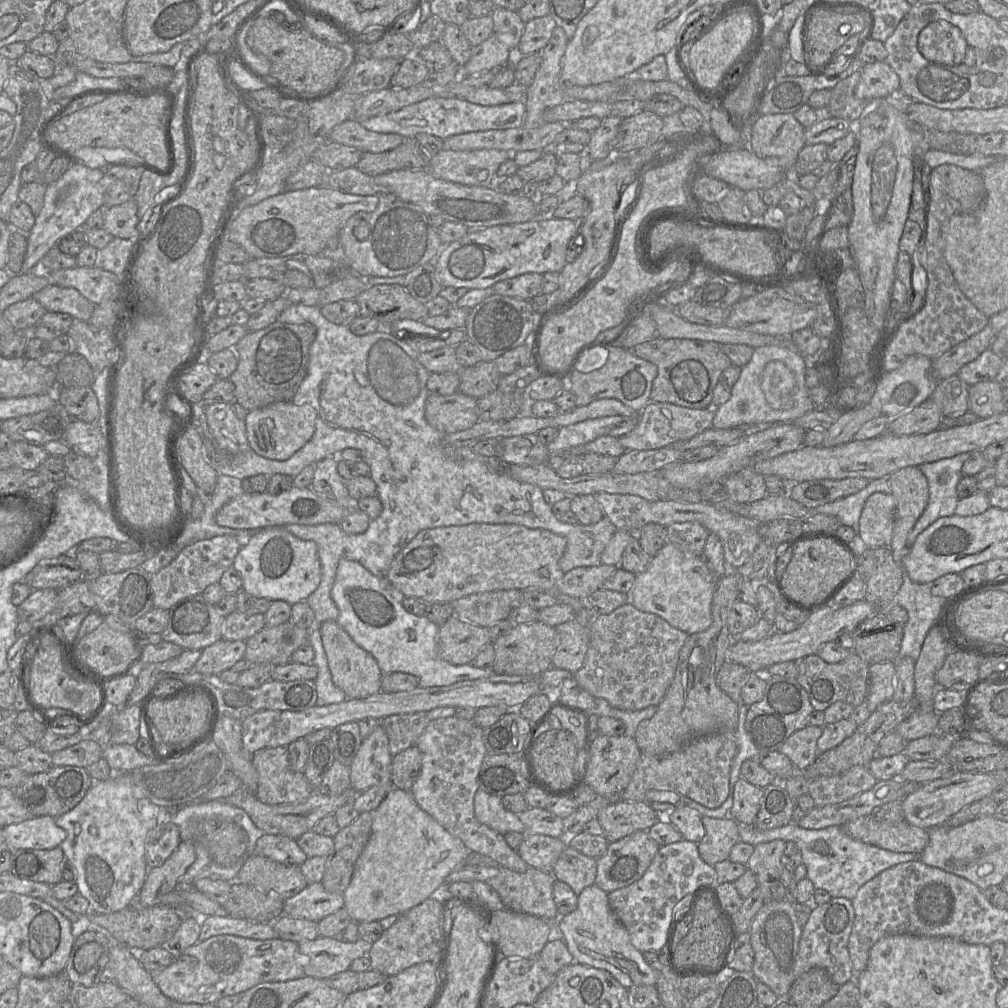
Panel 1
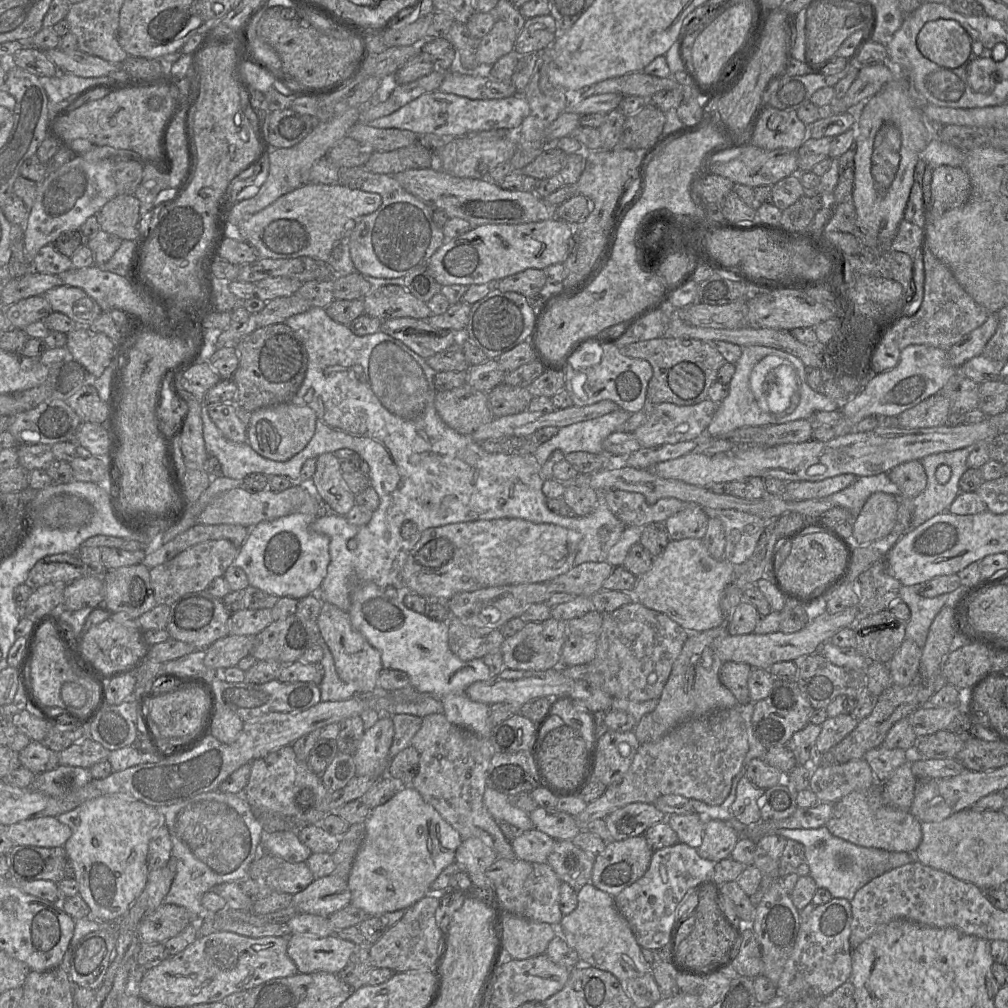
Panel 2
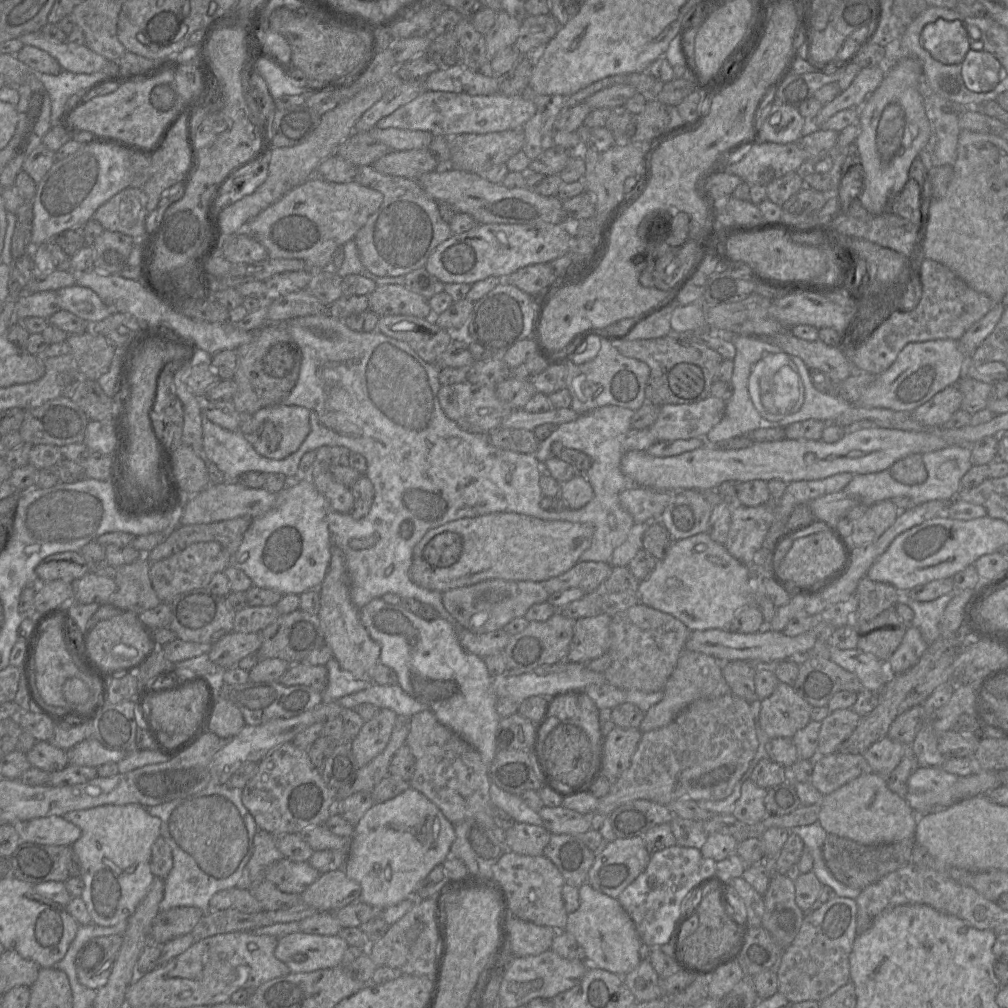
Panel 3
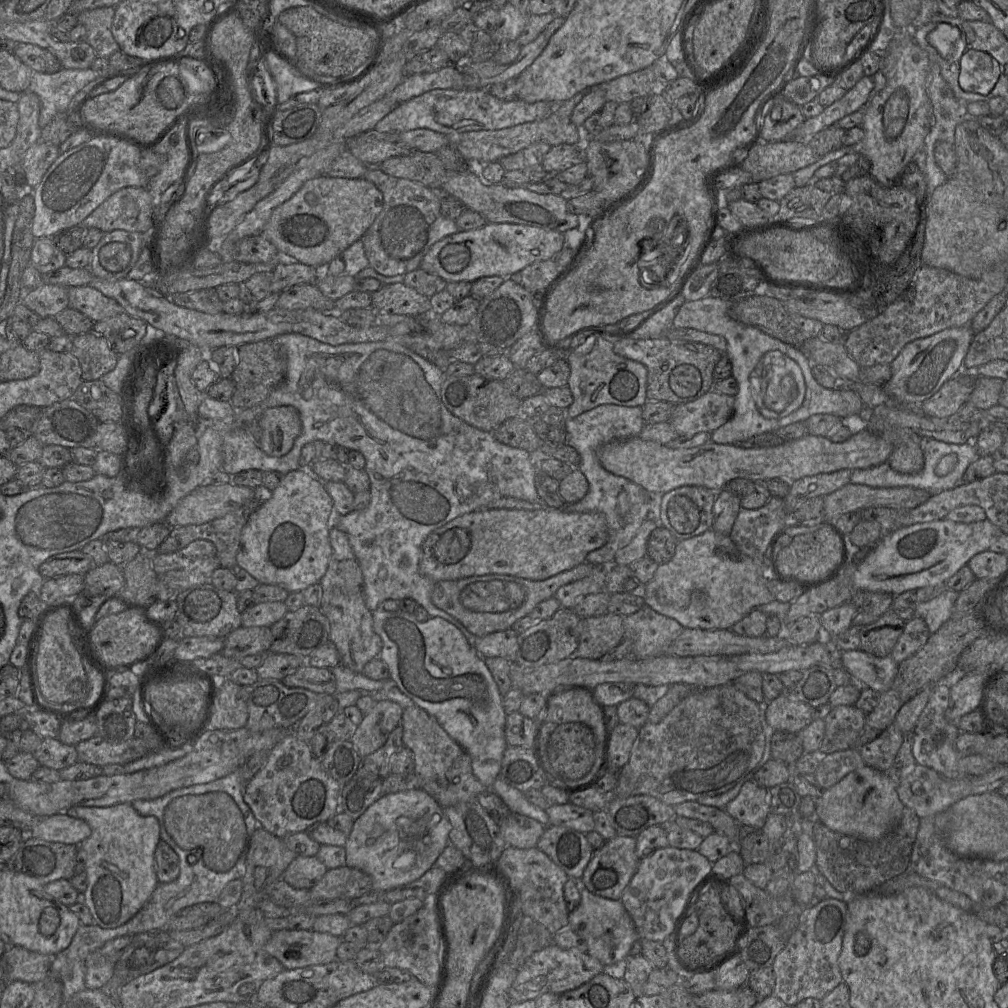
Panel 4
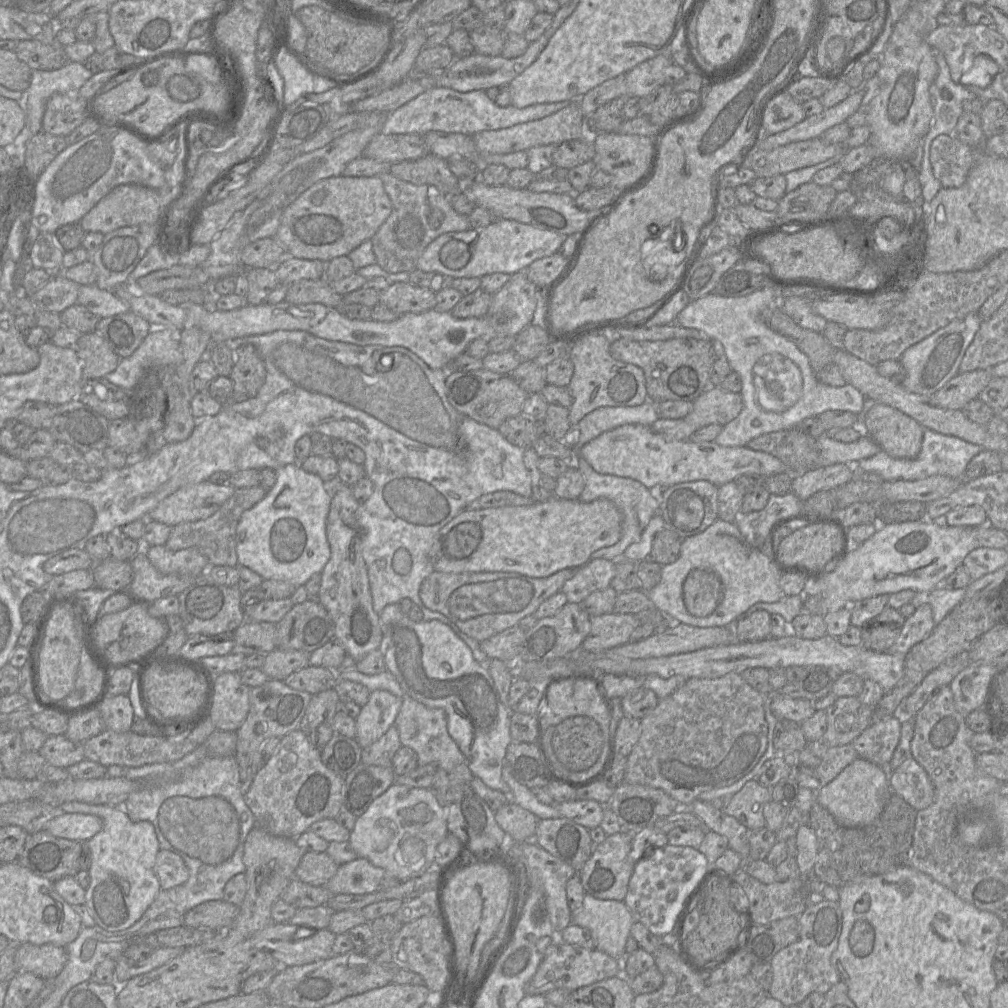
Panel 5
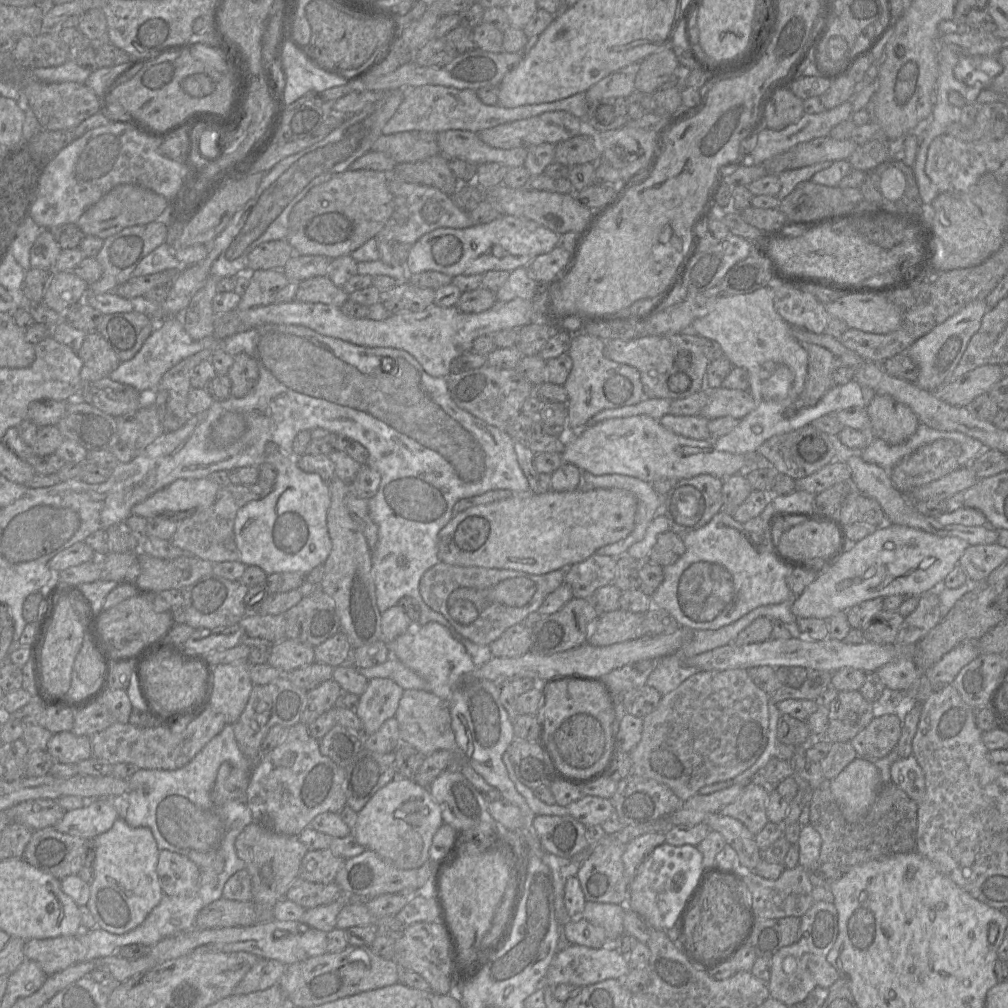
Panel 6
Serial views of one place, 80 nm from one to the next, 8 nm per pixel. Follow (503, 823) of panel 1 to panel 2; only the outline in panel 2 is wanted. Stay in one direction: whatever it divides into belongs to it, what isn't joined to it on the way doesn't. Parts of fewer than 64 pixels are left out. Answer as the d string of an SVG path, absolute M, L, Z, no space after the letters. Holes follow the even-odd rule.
M487 787L483 795L483 801L497 823L507 822L521 831L534 828L529 813L512 806L507 795Z

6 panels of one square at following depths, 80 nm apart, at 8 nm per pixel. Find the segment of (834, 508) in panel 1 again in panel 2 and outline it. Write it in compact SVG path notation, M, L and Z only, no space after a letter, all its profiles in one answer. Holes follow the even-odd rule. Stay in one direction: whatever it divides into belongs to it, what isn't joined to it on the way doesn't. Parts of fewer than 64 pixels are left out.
M880 473L873 476L858 477L855 483L832 494L827 499L833 506L849 510L853 519L855 519L868 498L876 492L884 492L897 498L900 497L900 489L890 480L888 474Z

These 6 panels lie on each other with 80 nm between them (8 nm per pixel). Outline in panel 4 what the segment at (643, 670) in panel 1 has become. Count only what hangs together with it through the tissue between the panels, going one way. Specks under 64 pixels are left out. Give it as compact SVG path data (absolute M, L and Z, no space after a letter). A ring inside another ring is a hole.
M644 605L637 612L623 616L624 639L632 640L632 655L636 659L668 655L671 643L684 627L675 619Z

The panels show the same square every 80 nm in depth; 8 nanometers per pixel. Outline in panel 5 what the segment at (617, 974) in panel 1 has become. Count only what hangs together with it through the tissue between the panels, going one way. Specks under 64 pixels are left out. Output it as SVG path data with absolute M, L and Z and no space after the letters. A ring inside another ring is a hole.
M585 893L582 906L572 914L572 923L587 928L595 941L596 949L613 958L624 958L625 944L635 919L623 901L601 900Z

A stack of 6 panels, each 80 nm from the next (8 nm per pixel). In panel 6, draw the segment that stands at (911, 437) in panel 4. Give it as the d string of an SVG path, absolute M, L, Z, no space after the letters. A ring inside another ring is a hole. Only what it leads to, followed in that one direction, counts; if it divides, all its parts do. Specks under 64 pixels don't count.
M875 394L866 411L871 421L871 430L868 434L890 445L908 440L920 423L907 405L889 395Z

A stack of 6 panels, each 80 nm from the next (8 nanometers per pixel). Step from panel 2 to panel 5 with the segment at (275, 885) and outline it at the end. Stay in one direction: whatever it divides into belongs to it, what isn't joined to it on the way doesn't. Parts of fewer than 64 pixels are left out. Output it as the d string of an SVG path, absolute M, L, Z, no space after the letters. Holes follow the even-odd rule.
M305 852L294 874L294 878L313 886L326 886L336 874L338 865L325 852Z

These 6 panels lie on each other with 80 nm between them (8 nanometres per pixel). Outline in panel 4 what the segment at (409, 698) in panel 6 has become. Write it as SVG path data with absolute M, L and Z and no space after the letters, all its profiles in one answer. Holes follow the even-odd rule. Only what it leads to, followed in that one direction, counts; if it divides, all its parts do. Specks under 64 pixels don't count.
M412 705L403 709L400 724L403 728L402 742L404 747L409 748L414 754L415 769L414 773L420 781L421 789L433 797L443 808L454 806L461 802L477 799L477 796L487 789L474 775L471 757L468 753L454 741L439 724L437 719L427 713L417 705Z

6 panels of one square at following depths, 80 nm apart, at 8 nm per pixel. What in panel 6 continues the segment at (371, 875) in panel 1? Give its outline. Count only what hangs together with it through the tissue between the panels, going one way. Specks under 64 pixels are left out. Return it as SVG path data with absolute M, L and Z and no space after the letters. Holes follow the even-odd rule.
M397 777L379 789L358 813L353 834L360 845L376 852L397 868L415 869L430 860L429 850L433 836L443 823L442 809L427 787L418 785L412 779Z

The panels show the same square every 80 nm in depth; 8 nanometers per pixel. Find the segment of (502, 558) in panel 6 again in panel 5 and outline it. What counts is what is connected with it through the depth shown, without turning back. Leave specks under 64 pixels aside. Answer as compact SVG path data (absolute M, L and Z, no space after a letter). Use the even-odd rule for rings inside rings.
M556 496L526 506L463 510L442 527L430 551L434 571L516 572L544 578L559 570L585 565L592 553L612 546L622 535L622 515L605 498L591 502Z

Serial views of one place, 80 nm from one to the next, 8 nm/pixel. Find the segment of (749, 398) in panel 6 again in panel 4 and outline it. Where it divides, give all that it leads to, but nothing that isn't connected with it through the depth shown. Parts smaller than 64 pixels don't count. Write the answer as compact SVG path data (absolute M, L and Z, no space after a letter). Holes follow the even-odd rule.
M711 389L693 401L676 405L668 422L679 437L712 433L731 418L734 403L734 396Z

